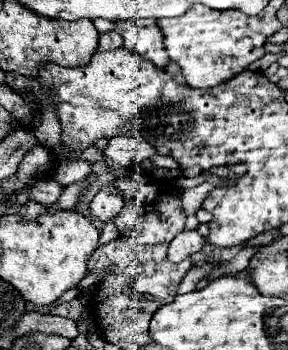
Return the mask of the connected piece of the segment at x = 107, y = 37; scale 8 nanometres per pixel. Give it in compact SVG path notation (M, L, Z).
M110 30L110 32L102 32L100 34L100 44L98 44L98 50L114 50L114 48L122 48L124 46L124 40L118 32Z

